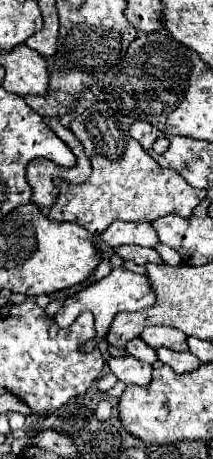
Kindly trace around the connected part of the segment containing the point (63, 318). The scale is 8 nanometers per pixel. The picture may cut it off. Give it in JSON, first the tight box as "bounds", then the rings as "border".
{"bounds":[54,269,154,352],"border":[[[112,269],[108,277],[104,277],[102,281],[86,287],[84,291],[68,297],[60,311],[54,315],[54,321],[58,327],[68,327],[70,323],[76,321],[76,317],[84,311],[90,311],[94,317],[96,317],[96,329],[98,329],[98,335],[96,339],[89,340],[82,344],[81,349],[85,352],[90,352],[100,339],[106,337],[108,333],[108,327],[112,323],[112,319],[120,313],[120,311],[140,311],[140,309],[146,309],[154,303],[154,293],[152,293],[152,287],[146,279],[146,275],[138,275],[138,273],[132,273],[132,271],[126,271],[126,269]]]}

